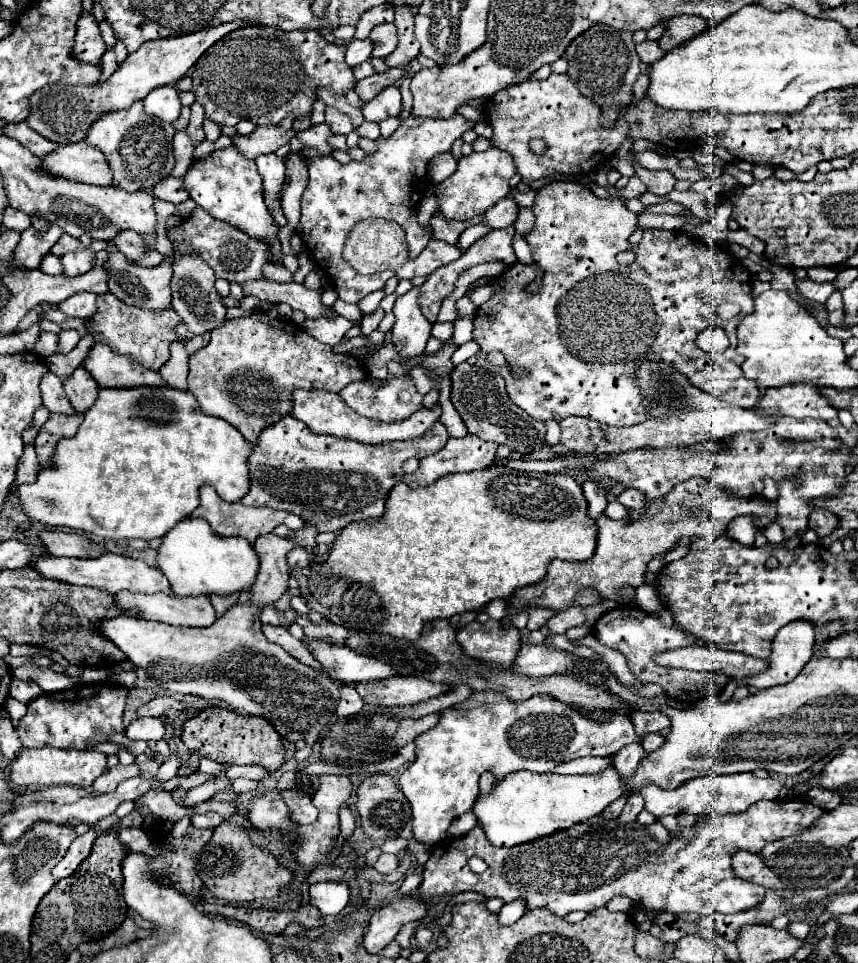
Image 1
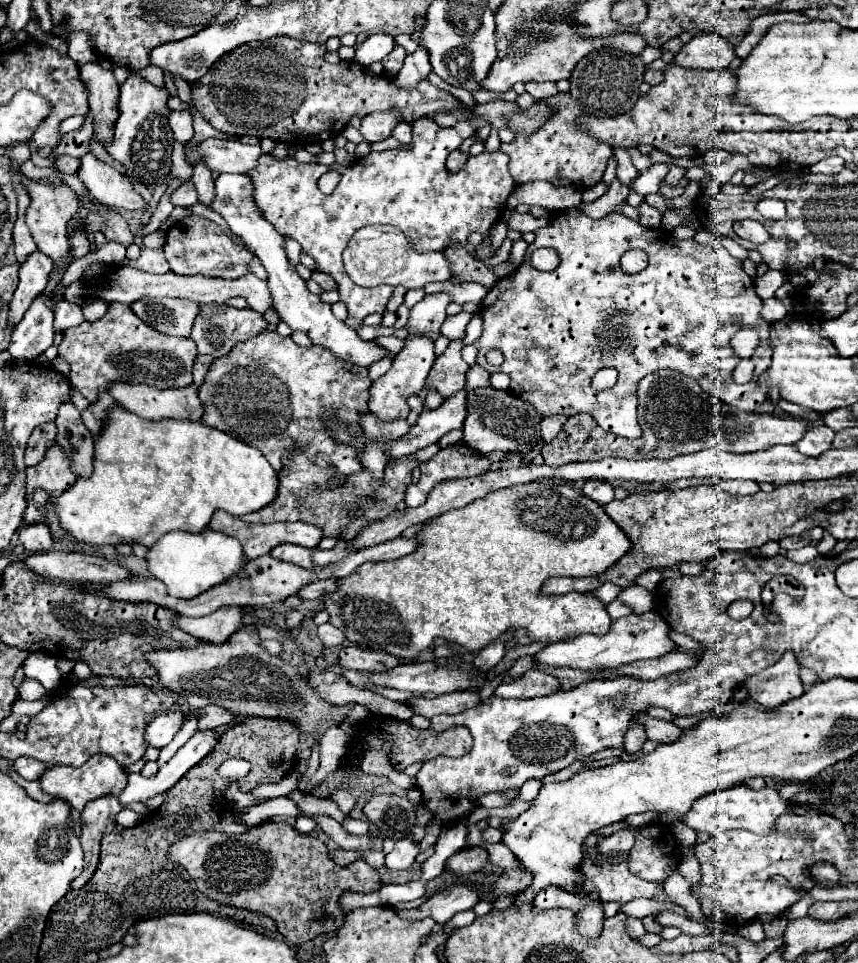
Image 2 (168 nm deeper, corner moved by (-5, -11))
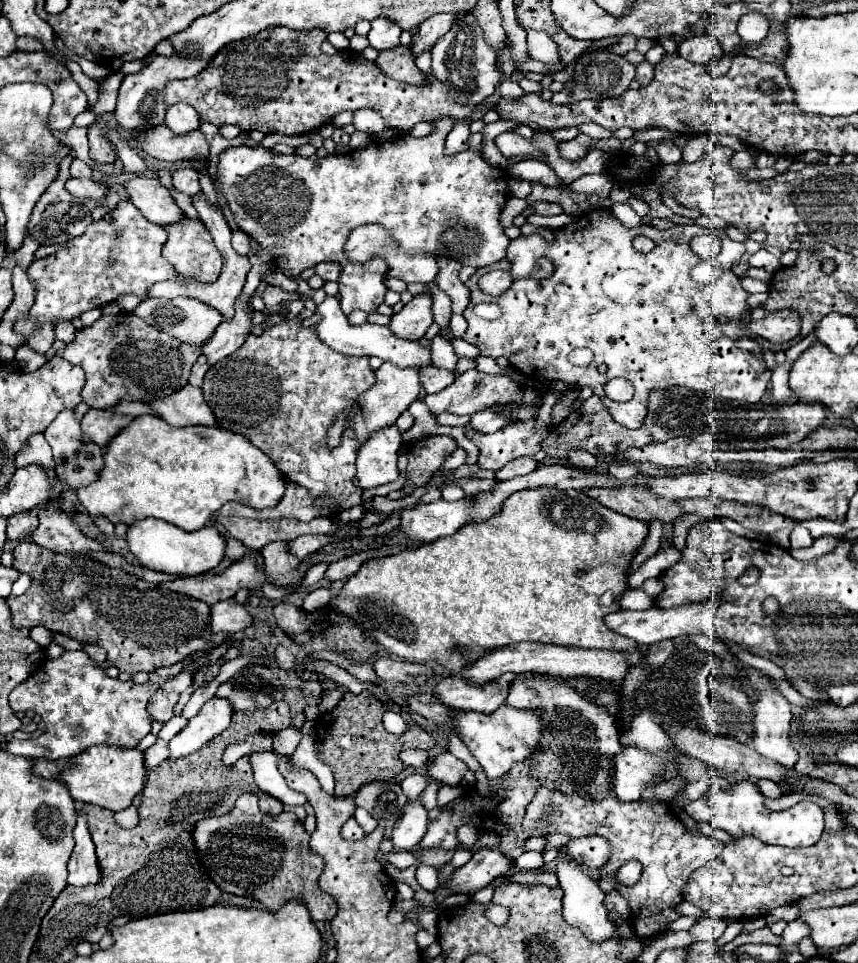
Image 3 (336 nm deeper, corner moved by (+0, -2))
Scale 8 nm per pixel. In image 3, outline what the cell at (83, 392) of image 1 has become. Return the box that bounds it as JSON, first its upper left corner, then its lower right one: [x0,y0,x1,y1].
[81,401,153,447]

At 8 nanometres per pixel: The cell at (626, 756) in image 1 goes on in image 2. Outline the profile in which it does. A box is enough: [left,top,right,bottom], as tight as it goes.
[624,718,646,754]

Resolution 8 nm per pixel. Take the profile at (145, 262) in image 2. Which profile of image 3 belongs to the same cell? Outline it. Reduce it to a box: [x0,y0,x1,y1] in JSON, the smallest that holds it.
[27,201,175,353]

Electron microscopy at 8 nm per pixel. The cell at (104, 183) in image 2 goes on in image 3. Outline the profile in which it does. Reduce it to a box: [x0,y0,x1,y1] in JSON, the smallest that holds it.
[123,177,185,225]

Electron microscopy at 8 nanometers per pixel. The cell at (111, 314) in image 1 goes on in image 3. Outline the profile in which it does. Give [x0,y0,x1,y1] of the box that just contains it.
[57,313,201,409]

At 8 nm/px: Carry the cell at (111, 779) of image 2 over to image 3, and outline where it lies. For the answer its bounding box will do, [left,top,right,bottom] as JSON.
[59,745,145,811]

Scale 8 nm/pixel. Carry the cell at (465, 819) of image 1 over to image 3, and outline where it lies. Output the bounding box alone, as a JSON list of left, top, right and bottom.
[515,851,545,871]

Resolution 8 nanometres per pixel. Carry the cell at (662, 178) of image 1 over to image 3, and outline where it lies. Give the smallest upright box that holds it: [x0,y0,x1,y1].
[655,143,681,163]

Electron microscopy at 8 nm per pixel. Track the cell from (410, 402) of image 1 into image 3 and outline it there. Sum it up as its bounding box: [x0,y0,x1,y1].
[355,425,401,489]

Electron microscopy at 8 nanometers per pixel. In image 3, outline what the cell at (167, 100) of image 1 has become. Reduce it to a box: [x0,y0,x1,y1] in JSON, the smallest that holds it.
[165,103,199,133]

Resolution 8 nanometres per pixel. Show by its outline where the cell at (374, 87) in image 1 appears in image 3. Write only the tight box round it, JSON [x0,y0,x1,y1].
[409,13,455,57]

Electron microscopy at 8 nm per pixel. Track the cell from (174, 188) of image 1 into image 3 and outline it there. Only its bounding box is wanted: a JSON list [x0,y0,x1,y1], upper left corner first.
[173,167,201,195]

